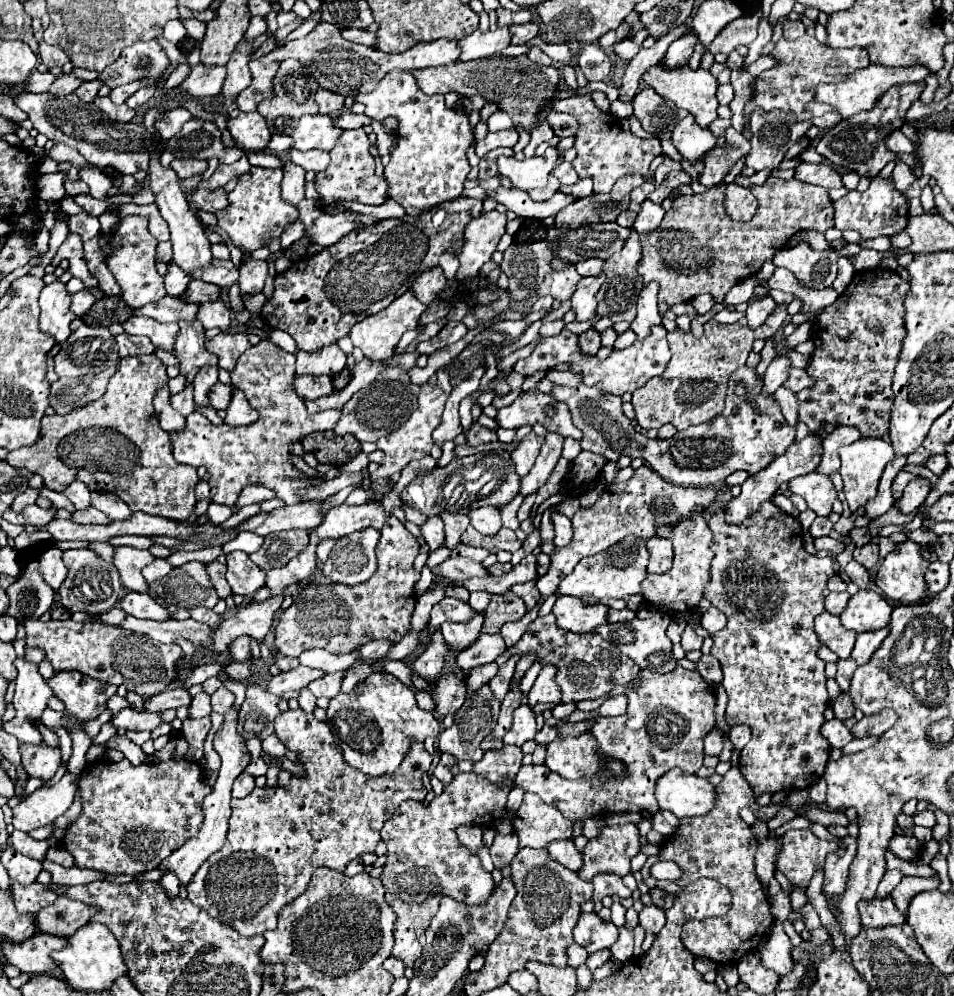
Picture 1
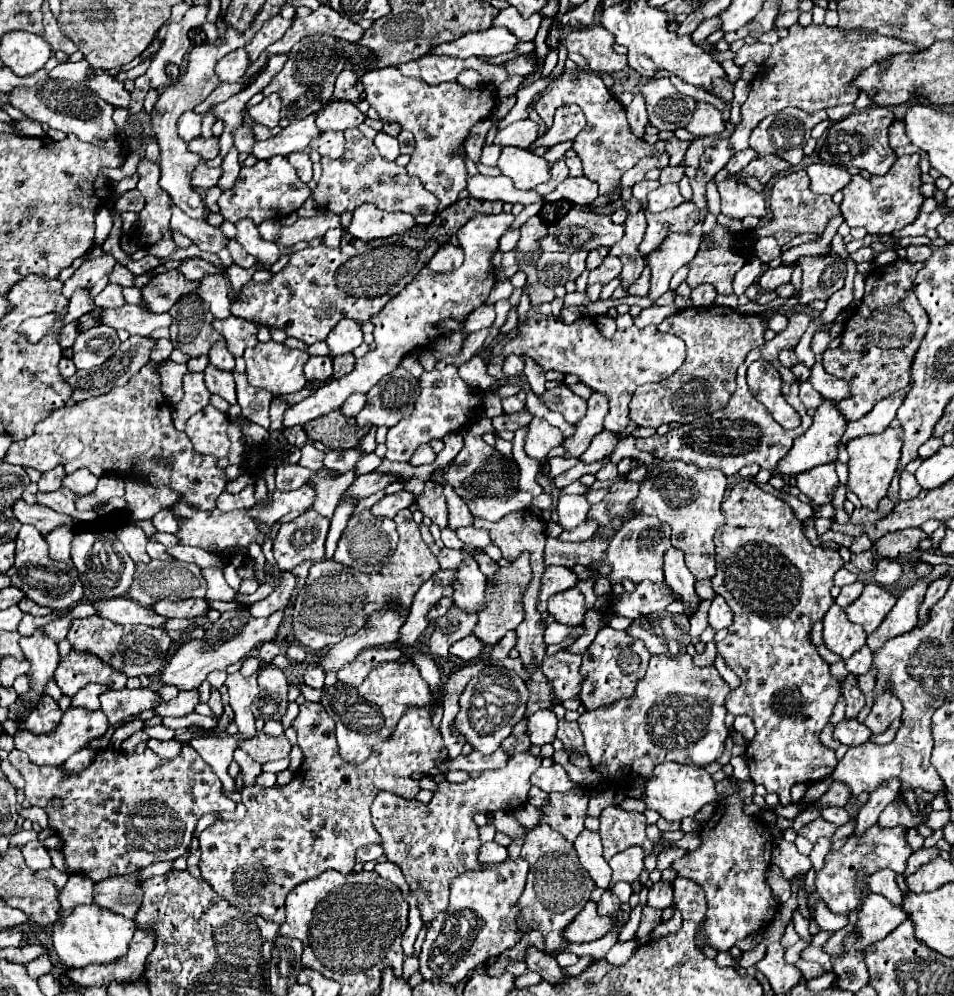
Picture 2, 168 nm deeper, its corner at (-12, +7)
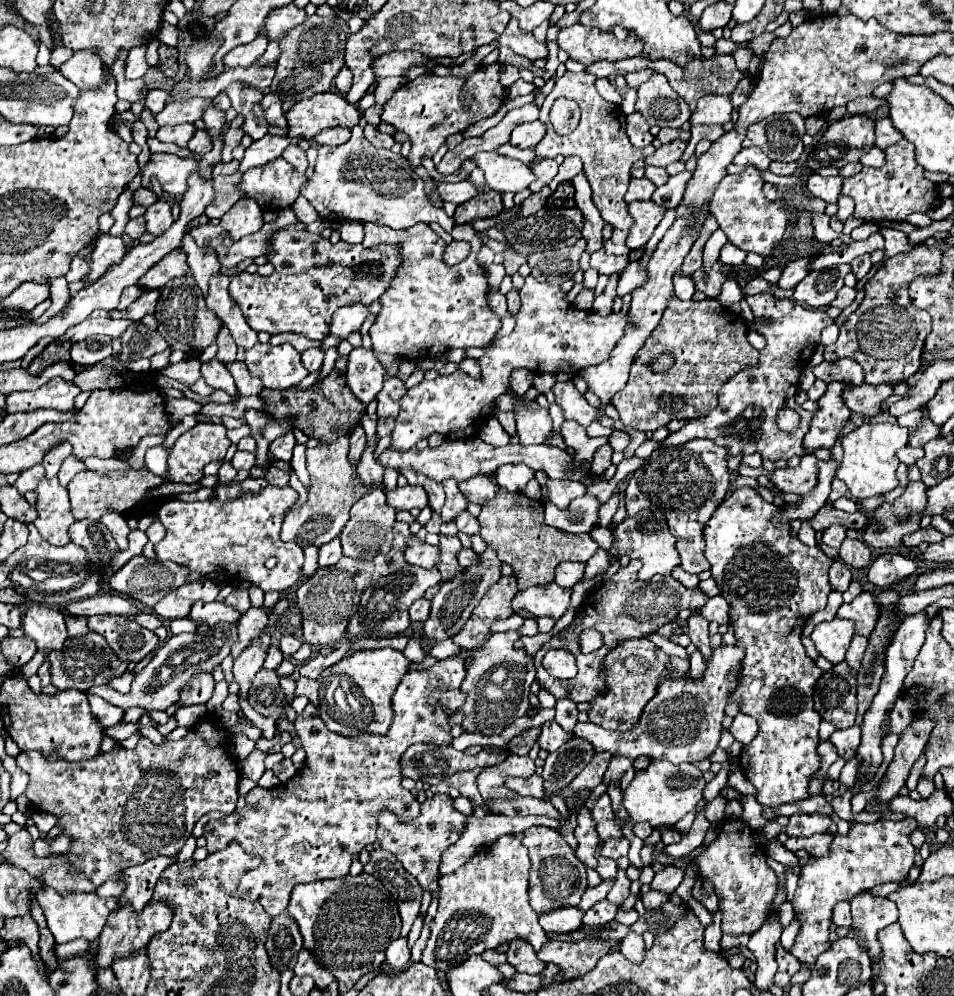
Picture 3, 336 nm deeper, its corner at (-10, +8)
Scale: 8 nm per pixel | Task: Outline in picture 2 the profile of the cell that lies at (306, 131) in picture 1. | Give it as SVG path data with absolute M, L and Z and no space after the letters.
M308 115L302 121L296 121L292 125L288 125L286 129L282 129L278 135L266 139L266 141L256 141L252 155L262 161L262 159L270 159L274 155L282 155L286 157L288 153L296 153L296 151L304 151L308 147L308 143L318 137L320 131L316 129L314 123L314 115Z

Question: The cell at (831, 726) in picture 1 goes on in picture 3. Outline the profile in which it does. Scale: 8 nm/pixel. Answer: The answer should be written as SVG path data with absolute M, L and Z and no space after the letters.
M854 724L854 726L850 726L850 728L836 730L836 732L830 736L830 742L836 746L838 756L842 756L844 760L850 760L850 758L856 754L858 744L860 744L860 726Z

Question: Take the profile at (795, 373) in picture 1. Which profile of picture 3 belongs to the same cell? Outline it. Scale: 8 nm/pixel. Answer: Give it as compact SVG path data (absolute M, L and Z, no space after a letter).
M846 384L846 388L842 390L842 398L844 404L852 410L852 412L860 412L866 416L876 416L880 410L880 404L884 398L888 398L892 394L890 386L854 386L854 384Z

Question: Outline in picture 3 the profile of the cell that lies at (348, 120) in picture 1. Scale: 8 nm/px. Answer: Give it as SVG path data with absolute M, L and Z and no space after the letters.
M316 94L298 102L286 114L288 136L314 138L326 128L354 128L360 122L360 112L340 94Z

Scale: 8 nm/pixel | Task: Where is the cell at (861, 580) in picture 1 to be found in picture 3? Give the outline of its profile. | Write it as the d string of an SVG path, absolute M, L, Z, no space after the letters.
M846 538L840 546L840 560L850 566L850 568L856 568L856 570L862 570L870 564L872 560L872 554L870 554L870 548L868 544L864 544L862 540L850 540Z

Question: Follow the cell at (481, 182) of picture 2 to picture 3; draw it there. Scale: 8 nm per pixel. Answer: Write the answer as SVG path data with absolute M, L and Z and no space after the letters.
M462 180L462 182L448 182L448 184L440 184L440 188L438 188L440 198L442 198L444 202L454 202L454 204L462 204L462 202L466 202L466 200L474 198L476 194L486 192L486 190L488 190L486 186L484 186L482 190L478 190L478 188L476 188L476 184L474 184L474 182L470 182L470 180Z

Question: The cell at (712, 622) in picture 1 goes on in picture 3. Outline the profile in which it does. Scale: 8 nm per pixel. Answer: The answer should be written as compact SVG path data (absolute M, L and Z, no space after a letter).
M718 594L714 598L710 598L704 606L702 606L702 616L708 622L718 622L718 624L728 624L728 602Z

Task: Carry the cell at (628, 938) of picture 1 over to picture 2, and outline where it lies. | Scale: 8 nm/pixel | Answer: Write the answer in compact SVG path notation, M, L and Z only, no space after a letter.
M646 905L646 907L644 907L644 913L642 913L642 923L640 923L638 933L636 933L638 939L642 939L644 935L648 935L660 921L662 921L662 911Z

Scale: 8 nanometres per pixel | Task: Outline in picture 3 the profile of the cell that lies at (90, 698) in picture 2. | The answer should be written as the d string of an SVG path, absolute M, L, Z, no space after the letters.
M124 672L120 678L114 678L112 680L112 688L122 692L122 694L128 694L130 692L130 684L132 684L132 678L134 678L134 672Z

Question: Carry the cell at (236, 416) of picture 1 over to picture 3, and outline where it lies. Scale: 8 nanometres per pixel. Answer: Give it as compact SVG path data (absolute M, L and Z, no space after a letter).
M244 362L228 364L228 370L234 376L234 382L236 382L236 388L238 388L240 396L254 396L254 394L262 392L262 388L264 388L262 382L250 376L250 372L248 372L248 368L246 368Z

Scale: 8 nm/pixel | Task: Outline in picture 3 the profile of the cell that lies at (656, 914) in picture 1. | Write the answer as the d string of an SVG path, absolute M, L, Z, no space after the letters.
M666 866L662 872L658 872L654 876L654 880L652 880L650 886L652 886L652 890L658 890L658 892L670 896L678 888L678 884L682 882L682 876L684 876L684 872L680 868Z

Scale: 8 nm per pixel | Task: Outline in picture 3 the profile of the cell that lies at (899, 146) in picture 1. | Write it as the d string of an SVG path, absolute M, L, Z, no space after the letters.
M882 118L882 120L876 120L876 146L886 150L888 146L900 142L904 136L892 126L892 120L890 118Z

